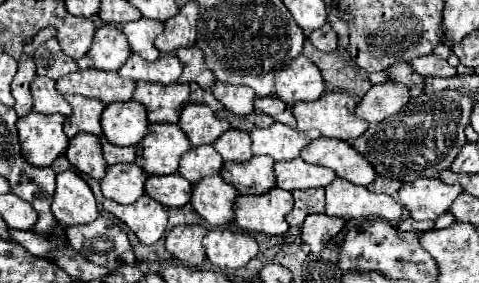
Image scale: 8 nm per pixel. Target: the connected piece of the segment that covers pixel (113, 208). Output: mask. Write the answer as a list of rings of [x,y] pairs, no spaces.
[[[143,195],[131,205],[121,205],[113,199],[105,199],[103,207],[111,215],[119,217],[143,245],[157,243],[167,229],[167,209],[161,203],[149,199],[149,195]]]

